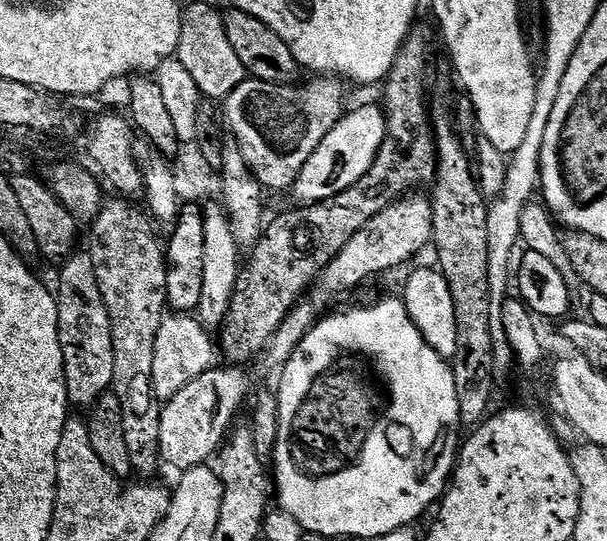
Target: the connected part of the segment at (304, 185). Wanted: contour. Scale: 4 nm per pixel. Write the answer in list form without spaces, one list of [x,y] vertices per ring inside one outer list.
[[[378,104],[363,105],[360,109],[344,112],[333,131],[321,139],[317,151],[305,163],[293,186],[296,202],[314,203],[324,201],[357,183],[377,159],[377,151],[387,134],[387,117]]]

